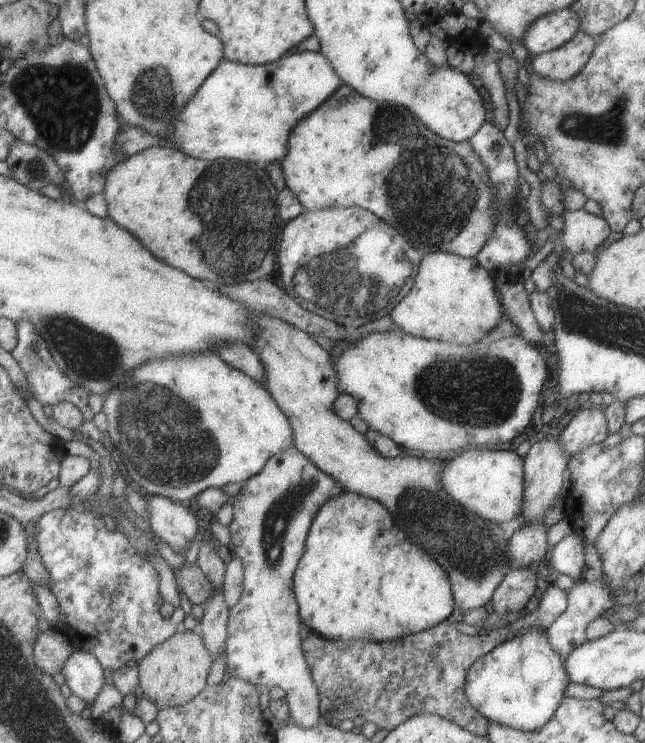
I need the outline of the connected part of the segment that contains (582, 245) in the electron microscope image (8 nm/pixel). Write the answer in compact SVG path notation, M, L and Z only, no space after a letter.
M583 208L575 211L565 210L561 242L567 256L583 252L594 252L611 232L610 225L602 216L594 216Z

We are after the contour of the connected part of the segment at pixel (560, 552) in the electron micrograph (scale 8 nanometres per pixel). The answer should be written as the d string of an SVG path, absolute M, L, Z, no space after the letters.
M576 528L573 533L569 536L565 536L556 546L554 546L554 550L552 550L551 557L551 568L554 570L558 570L561 574L567 574L571 576L575 581L582 581L582 568L584 568L584 564L586 564L586 553L584 552L584 541L583 538L577 533Z

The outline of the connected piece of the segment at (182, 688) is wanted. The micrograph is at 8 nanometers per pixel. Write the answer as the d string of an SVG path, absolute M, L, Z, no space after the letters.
M189 614L185 617L179 632L152 648L152 651L138 662L139 684L143 696L152 700L159 710L190 702L208 685L213 659L204 640L198 634L200 622Z

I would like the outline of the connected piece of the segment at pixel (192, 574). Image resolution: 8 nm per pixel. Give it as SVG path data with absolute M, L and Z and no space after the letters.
M187 561L178 568L175 578L179 591L192 605L206 604L216 590L197 564L188 564Z

